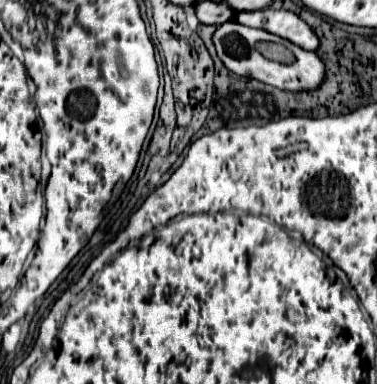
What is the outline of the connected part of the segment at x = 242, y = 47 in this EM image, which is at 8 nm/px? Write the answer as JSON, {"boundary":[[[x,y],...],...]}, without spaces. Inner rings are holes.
{"boundary":[[[226,21],[222,25],[216,27],[214,35],[212,35],[212,41],[214,41],[214,47],[218,51],[218,57],[220,61],[236,75],[246,75],[246,77],[252,77],[252,79],[258,79],[262,83],[268,83],[268,85],[274,85],[278,89],[286,89],[286,91],[310,91],[310,89],[316,89],[320,83],[322,83],[322,73],[324,73],[324,67],[322,67],[322,61],[318,59],[316,53],[312,51],[306,51],[286,39],[280,39],[276,35],[270,35],[262,29],[252,29],[252,27],[246,27],[246,25],[240,25],[236,21]],[[256,41],[276,41],[276,43],[282,43],[284,47],[288,47],[292,53],[294,53],[294,63],[276,63],[276,61],[268,61],[266,57],[262,57],[258,51],[254,51],[254,43]]]}

